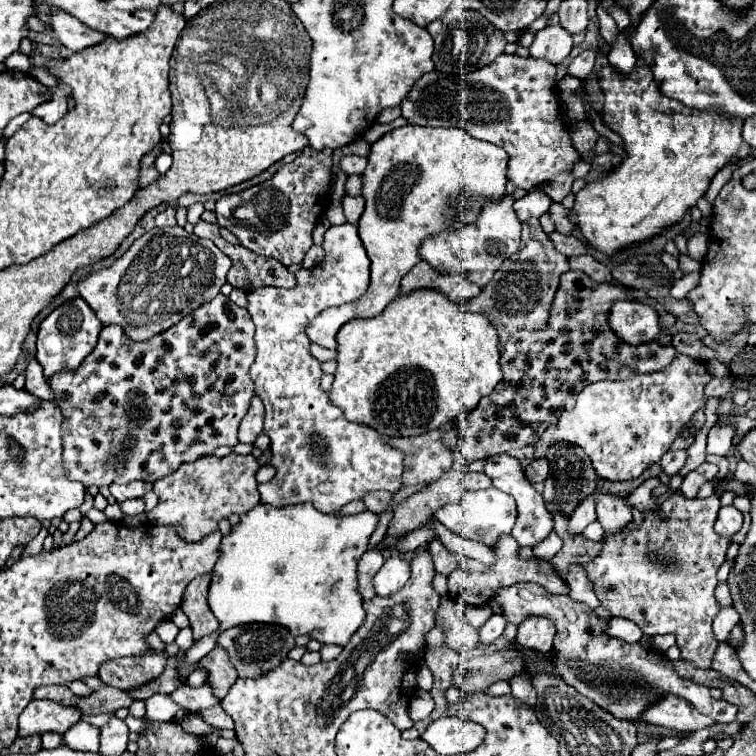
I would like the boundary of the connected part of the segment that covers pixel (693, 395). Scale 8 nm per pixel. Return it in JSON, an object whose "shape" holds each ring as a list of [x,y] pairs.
{"shape":[[[677,355],[669,367],[663,371],[653,371],[647,375],[633,375],[625,381],[597,381],[587,385],[579,397],[577,405],[571,411],[565,411],[555,425],[551,425],[535,445],[533,457],[545,457],[547,447],[557,441],[575,443],[585,449],[585,453],[591,457],[593,467],[597,467],[597,475],[607,481],[629,481],[643,475],[649,465],[659,463],[659,459],[671,449],[673,441],[679,437],[685,421],[693,417],[697,409],[705,407],[705,385],[715,379],[707,371],[707,363],[693,359],[689,355]]]}

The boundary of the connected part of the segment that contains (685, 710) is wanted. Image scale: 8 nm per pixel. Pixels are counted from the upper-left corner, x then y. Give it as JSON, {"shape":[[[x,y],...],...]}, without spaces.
{"shape":[[[677,695],[659,697],[651,707],[647,707],[647,711],[643,711],[641,719],[645,723],[661,725],[677,733],[697,731],[697,729],[713,725],[713,719],[703,717],[699,711],[695,711],[695,707],[691,707],[691,703],[687,703],[685,699]]]}

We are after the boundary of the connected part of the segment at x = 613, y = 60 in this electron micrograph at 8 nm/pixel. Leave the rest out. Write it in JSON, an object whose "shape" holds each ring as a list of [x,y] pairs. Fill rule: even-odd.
{"shape":[[[617,35],[617,43],[613,45],[613,49],[607,55],[607,59],[609,59],[609,65],[615,67],[623,75],[631,73],[637,67],[635,65],[637,63],[637,57],[635,57],[631,45],[627,43],[627,39],[623,39],[623,35]]]}

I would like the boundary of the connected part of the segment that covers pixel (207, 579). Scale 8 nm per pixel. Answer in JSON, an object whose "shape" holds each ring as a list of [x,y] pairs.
{"shape":[[[201,575],[199,579],[193,579],[183,595],[183,603],[181,609],[185,611],[185,615],[191,621],[191,629],[195,639],[201,639],[209,633],[215,633],[219,627],[219,621],[215,619],[215,615],[209,611],[209,603],[207,603],[207,591],[211,585],[211,575]]]}

